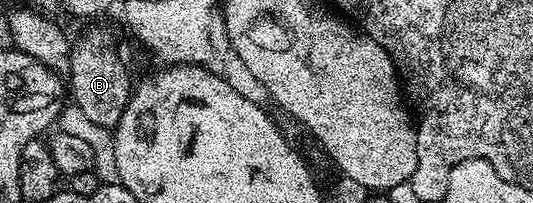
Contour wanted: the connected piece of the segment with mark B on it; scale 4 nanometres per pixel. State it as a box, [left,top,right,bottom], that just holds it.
[67,30,132,129]

